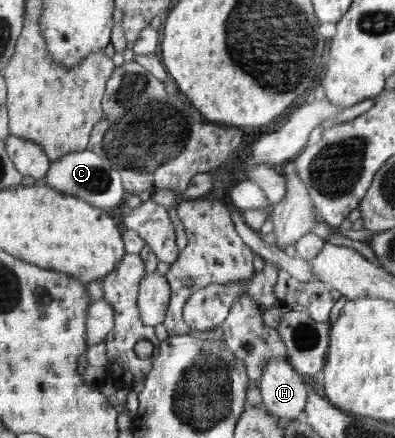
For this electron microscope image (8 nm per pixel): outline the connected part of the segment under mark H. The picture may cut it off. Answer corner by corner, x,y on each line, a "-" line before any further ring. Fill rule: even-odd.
271,359
261,380
264,406
273,415
285,420
304,421
310,388
290,364
289,359

